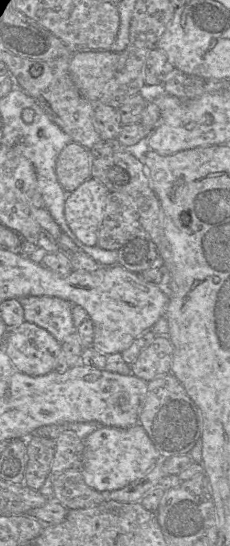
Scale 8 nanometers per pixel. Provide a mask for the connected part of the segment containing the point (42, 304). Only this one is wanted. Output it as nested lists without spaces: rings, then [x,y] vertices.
[[[30,296],[18,300],[24,309],[24,321],[46,329],[60,343],[89,318],[81,306],[58,297]]]

